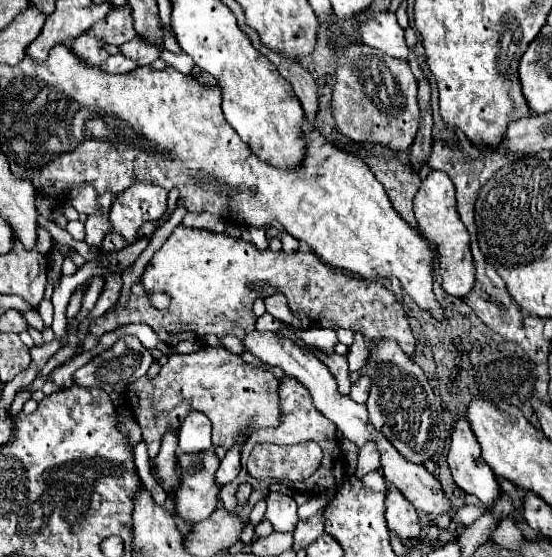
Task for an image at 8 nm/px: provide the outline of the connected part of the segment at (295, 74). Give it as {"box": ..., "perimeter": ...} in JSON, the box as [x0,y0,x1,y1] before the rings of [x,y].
{"box":[254,41,318,123],"perimeter":[[[256,41],[254,47],[258,47],[260,53],[264,57],[268,57],[276,65],[276,69],[280,71],[280,75],[294,87],[294,93],[300,99],[302,107],[304,107],[304,113],[306,113],[308,123],[314,123],[316,113],[318,113],[318,85],[312,79],[312,75],[300,63],[294,63],[290,59],[284,59],[282,55],[278,55],[278,53],[262,47],[258,41]]]}

